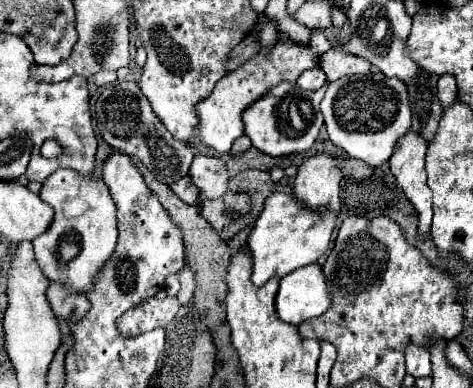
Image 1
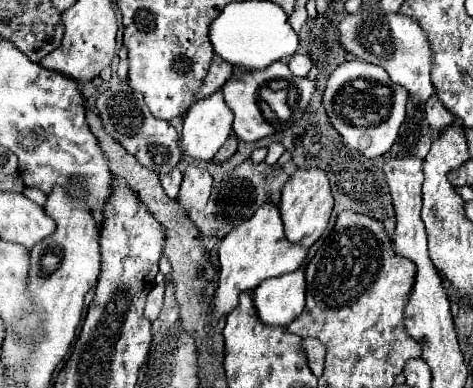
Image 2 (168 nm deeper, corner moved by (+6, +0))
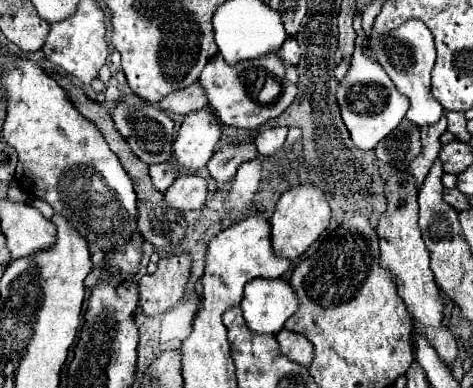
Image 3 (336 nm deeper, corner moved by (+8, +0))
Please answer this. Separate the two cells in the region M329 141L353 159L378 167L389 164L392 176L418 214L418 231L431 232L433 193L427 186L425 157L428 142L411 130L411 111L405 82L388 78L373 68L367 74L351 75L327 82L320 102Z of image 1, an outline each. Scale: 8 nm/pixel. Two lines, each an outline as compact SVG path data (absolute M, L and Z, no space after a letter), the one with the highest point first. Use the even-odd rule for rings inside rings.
M375 67L364 75L351 75L327 82L320 109L324 116L327 137L335 148L339 148L341 152L345 152L353 159L367 163L371 167L387 164L396 142L399 142L400 137L411 130L411 111L405 82L396 77L388 78Z
M409 130L403 137L400 137L399 142L396 142L388 162L392 176L396 178L408 201L417 211L418 231L421 234L429 234L431 232L431 221L433 219L433 193L427 186L427 174L425 171L427 146L428 142L420 136L420 133Z

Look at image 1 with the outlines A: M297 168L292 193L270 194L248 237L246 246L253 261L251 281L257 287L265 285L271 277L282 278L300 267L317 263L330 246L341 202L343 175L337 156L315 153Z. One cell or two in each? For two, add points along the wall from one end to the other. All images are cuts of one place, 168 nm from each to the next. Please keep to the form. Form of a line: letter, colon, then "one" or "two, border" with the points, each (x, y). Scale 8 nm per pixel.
A: two, border (291, 193), (307, 206), (328, 207), (336, 211)

